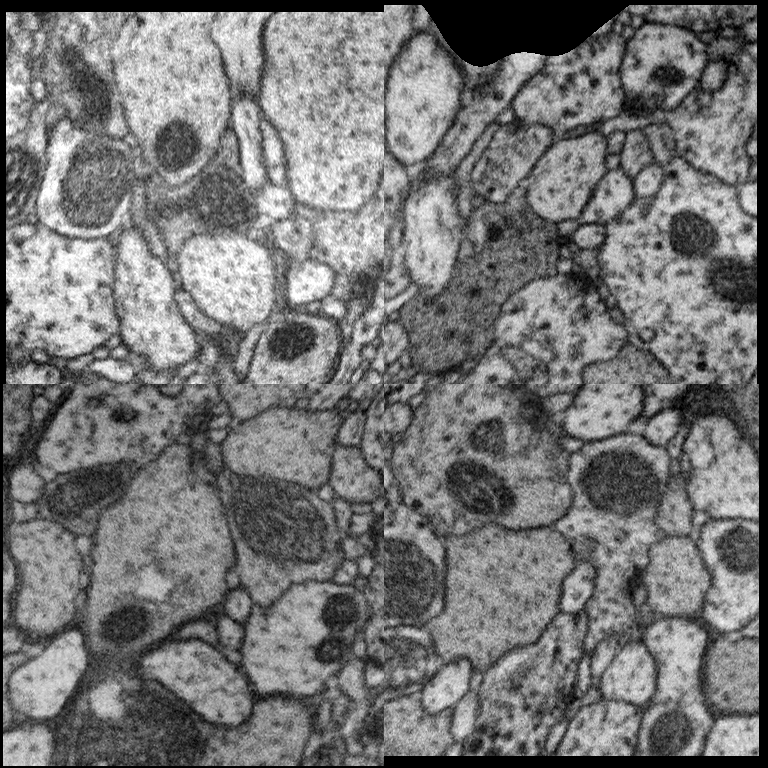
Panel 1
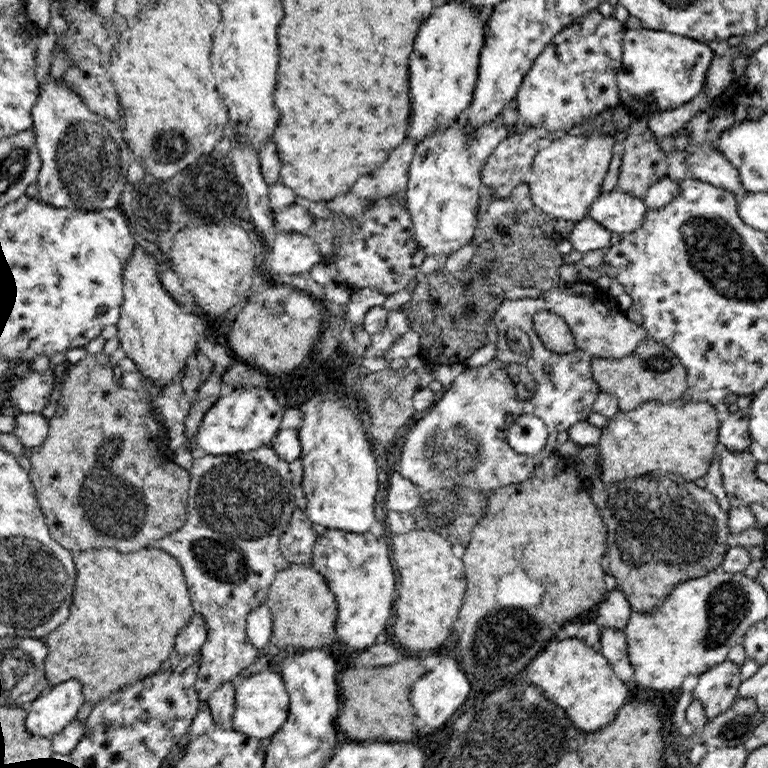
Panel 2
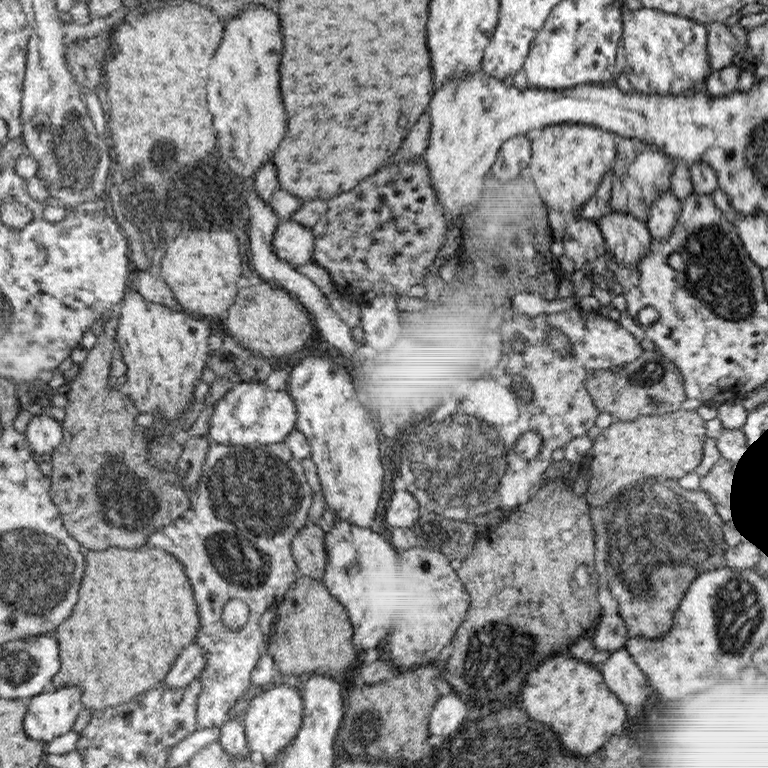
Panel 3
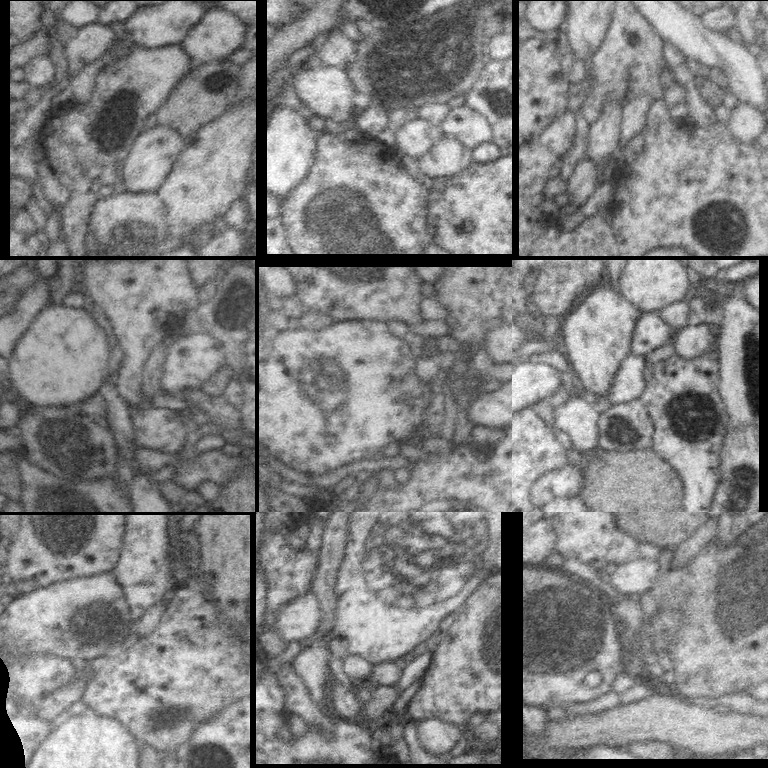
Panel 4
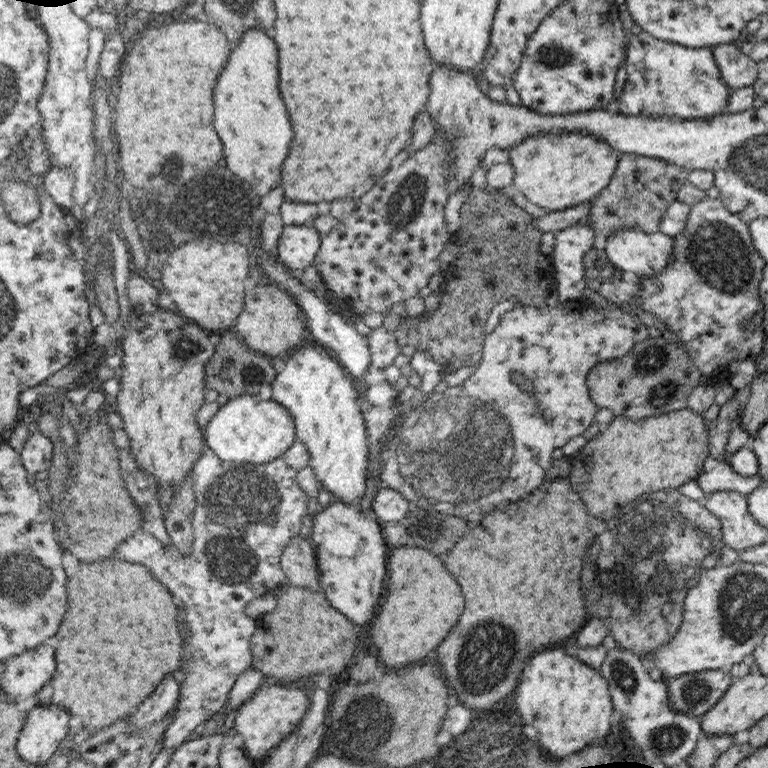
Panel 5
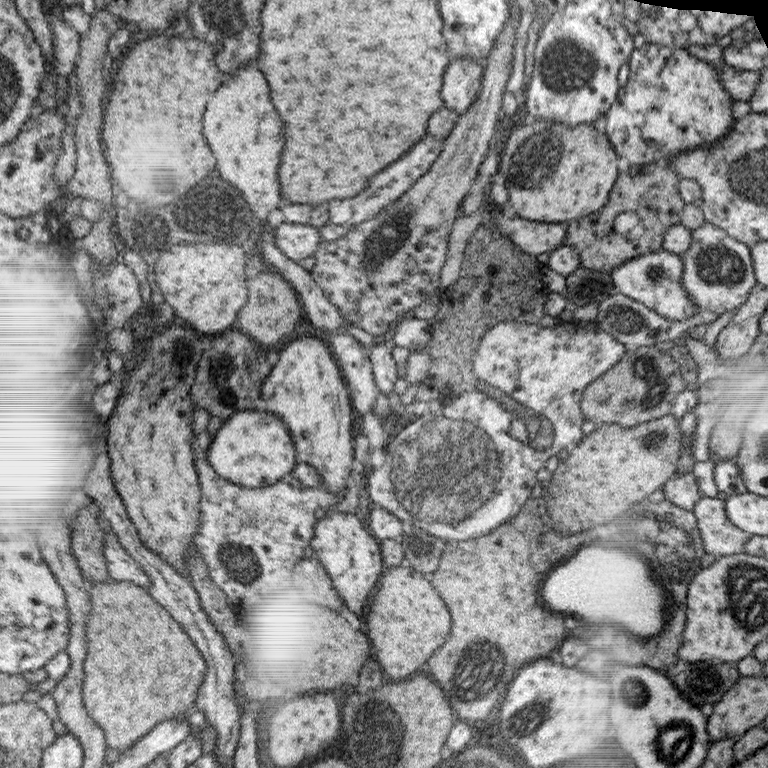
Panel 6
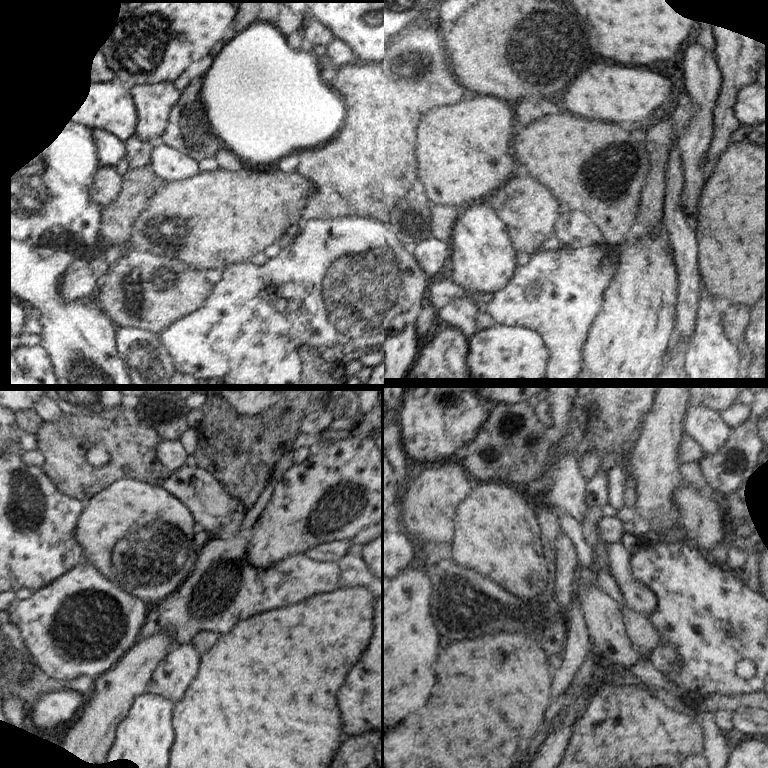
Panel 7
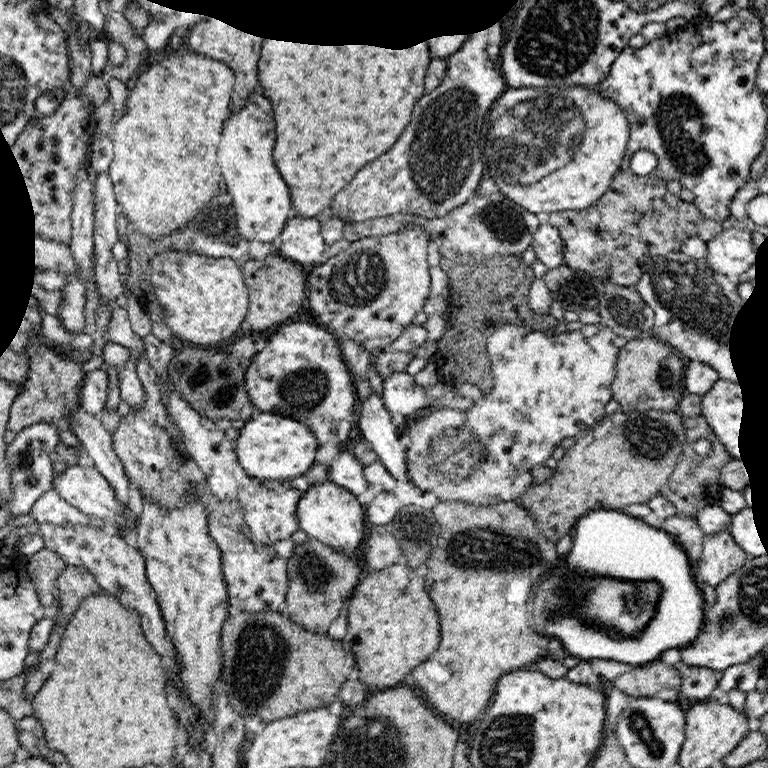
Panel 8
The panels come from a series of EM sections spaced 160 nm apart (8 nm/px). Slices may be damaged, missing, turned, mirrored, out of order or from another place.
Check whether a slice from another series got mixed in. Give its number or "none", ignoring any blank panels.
4

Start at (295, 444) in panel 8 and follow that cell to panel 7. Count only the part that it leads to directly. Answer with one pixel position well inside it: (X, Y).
(508, 357)

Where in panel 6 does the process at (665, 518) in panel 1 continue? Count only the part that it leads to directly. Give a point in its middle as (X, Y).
(313, 583)

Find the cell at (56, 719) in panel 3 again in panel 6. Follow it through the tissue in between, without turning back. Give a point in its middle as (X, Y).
(64, 764)

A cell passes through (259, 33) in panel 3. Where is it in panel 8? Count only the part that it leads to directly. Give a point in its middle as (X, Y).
(263, 203)

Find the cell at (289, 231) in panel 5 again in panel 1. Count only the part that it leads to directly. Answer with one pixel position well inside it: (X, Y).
(306, 283)

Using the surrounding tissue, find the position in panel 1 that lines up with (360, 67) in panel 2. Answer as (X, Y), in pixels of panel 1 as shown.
(359, 70)

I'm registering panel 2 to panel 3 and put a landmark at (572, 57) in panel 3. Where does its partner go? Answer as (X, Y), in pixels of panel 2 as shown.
(569, 82)

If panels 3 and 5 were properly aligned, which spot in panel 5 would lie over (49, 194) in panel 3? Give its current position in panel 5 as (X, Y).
(59, 194)

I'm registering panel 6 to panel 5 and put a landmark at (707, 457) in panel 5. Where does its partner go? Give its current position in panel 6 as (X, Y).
(689, 457)

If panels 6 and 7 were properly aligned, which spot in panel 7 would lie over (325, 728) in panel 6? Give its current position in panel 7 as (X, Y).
(596, 90)

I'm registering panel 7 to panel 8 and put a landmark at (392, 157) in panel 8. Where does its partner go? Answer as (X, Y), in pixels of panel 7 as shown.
(264, 602)

